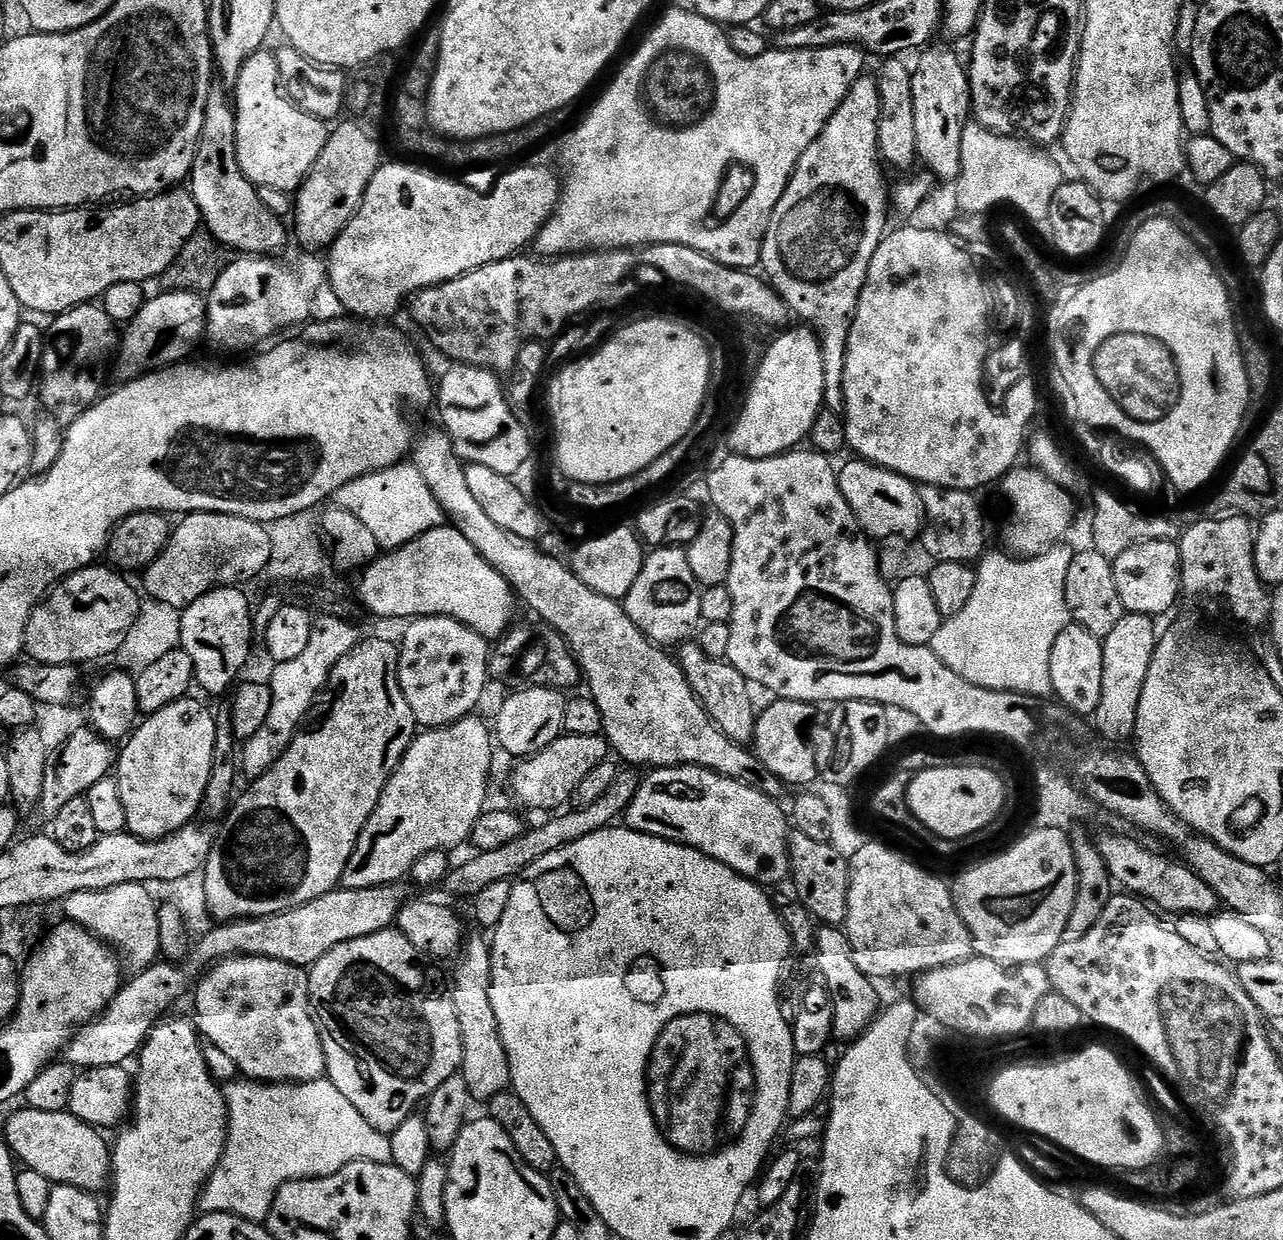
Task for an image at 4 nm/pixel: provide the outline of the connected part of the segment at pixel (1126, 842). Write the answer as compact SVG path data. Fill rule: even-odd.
M1116 832L1106 833L1101 840L1098 840L1098 847L1104 861L1107 862L1108 873L1119 887L1120 884L1124 887L1121 889L1151 902L1165 913L1180 912L1179 914L1211 917L1221 907L1216 891L1206 886L1200 875L1183 862L1175 864L1174 861L1143 848L1138 841L1131 840L1128 836L1119 836Z

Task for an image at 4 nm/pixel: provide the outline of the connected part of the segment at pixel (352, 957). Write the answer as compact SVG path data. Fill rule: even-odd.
M395 927L384 928L380 932L375 932L369 936L362 938L354 938L350 942L342 942L338 946L334 946L334 950L330 950L322 958L318 958L318 962L313 964L308 972L308 996L312 999L312 1010L316 1013L316 1018L320 1026L320 1037L324 1043L324 1053L326 1054L326 1076L327 1079L334 1082L334 1086L338 1086L338 1090L342 1090L342 1094L346 1094L346 1099L354 1106L354 1110L358 1110L358 1114L362 1114L362 1118L366 1118L366 1122L370 1122L370 1126L374 1126L374 1130L391 1134L396 1128L406 1122L408 1116L413 1115L427 1101L428 1097L434 1094L434 1090L438 1090L438 1086L442 1086L442 1082L446 1082L446 1078L457 1075L461 1071L460 1063L462 1062L462 1030L458 1026L458 1010L452 1001L452 993L449 985L446 983L446 976L443 976L430 961L424 957L425 953L418 946L414 946L414 942L410 942L410 938L406 938L403 932Z

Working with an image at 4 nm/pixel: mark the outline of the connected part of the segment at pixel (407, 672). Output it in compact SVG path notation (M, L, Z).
M421 616L413 619L407 625L408 628L404 632L404 637L398 640L398 651L400 653L400 685L402 686L402 694L406 694L406 702L410 702L410 710L414 714L417 725L421 729L431 729L446 727L448 724L454 724L464 716L473 715L480 707L480 699L482 698L483 688L490 681L488 674L488 654L490 651L489 641L479 636L474 630L470 630L462 622L458 622L452 616Z

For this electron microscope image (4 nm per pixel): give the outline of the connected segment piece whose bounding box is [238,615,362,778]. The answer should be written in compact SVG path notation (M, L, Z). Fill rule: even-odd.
M321 615L313 623L310 630L310 643L306 645L306 650L298 654L298 658L290 658L290 662L276 664L271 669L272 681L272 701L270 702L270 714L266 717L264 725L258 729L258 734L254 738L243 741L242 751L238 756L238 764L248 778L265 776L266 773L282 758L282 754L290 746L290 742L296 737L302 725L309 719L310 713L315 709L322 693L328 687L328 679L346 654L354 650L354 646L359 644L362 633L356 629L357 625L353 621L344 621L342 618Z

